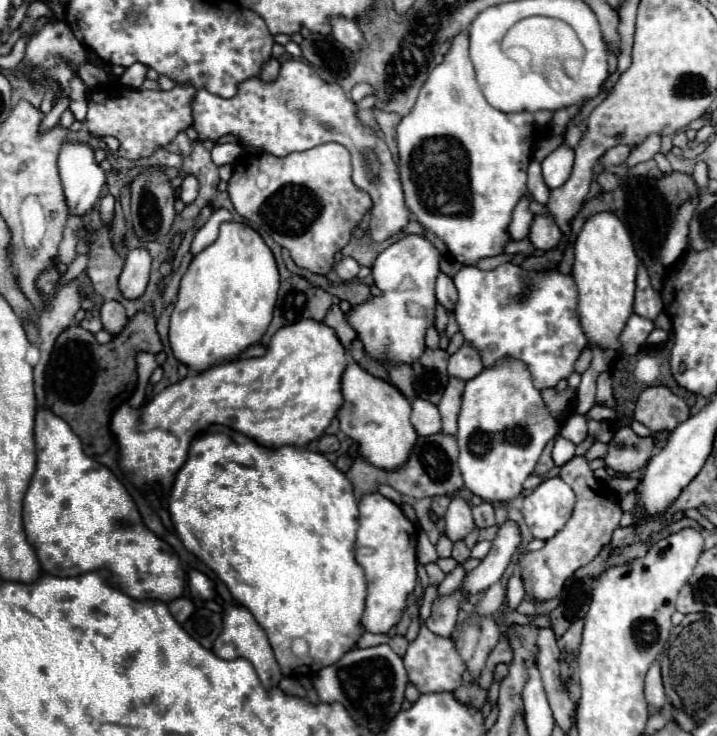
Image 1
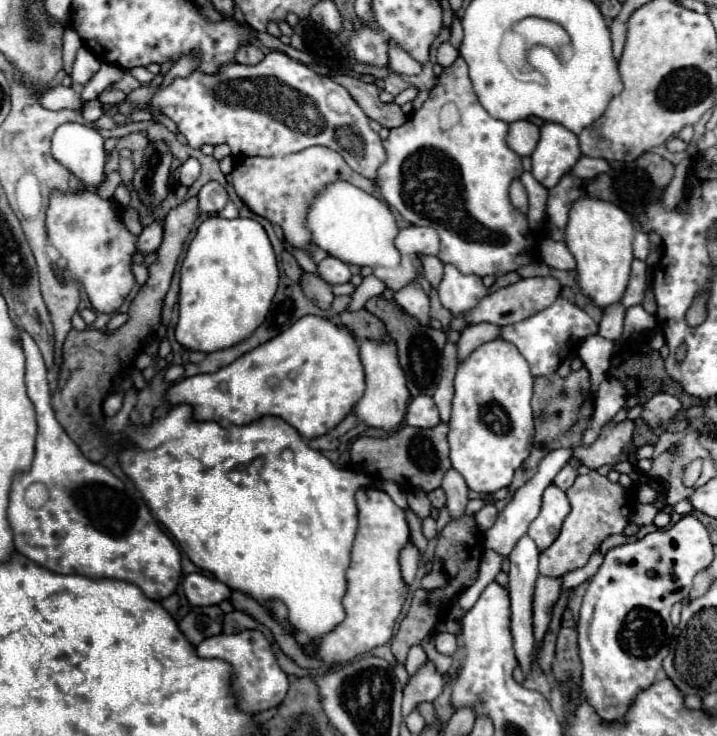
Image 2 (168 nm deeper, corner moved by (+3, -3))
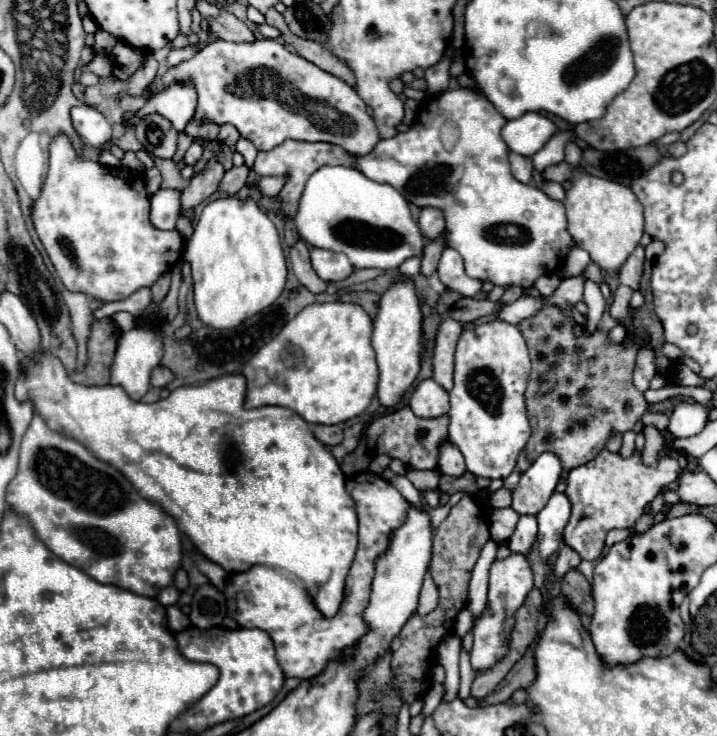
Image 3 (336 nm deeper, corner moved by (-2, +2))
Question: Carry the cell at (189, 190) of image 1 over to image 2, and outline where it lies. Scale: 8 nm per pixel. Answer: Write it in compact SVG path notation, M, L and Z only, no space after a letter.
M189 158L187 162L183 162L181 164L181 176L179 176L179 182L183 184L183 186L191 186L197 178L199 178L199 162L195 160L195 158Z

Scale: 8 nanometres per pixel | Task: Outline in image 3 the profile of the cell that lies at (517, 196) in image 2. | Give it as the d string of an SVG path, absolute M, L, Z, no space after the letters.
M510 151L508 161L510 161L512 175L514 175L518 181L522 181L522 183L530 183L532 171L534 171L532 159L530 159L530 157L524 157L524 155L518 155L518 153L514 153L514 151Z

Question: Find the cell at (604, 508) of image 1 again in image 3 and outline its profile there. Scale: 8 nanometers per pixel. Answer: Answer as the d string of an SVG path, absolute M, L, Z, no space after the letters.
M602 449L590 463L586 463L582 467L576 467L568 473L568 479L566 479L568 487L566 487L564 493L572 503L572 515L570 515L570 521L564 529L564 543L570 545L572 549L576 549L582 559L592 561L592 559L600 557L600 553L604 549L606 533L610 529L634 527L638 517L644 513L644 507L660 493L662 487L676 481L678 475L680 475L680 465L672 457L662 457L662 459L658 459L656 467L648 467L648 465L644 465L642 453L638 449L634 449L634 453L630 457L622 457L620 453L610 453L608 449Z

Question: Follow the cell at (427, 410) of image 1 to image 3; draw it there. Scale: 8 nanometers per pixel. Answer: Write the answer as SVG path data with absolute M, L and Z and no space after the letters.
M424 379L412 391L408 407L414 411L416 417L422 417L422 419L446 415L448 413L448 393L434 379Z

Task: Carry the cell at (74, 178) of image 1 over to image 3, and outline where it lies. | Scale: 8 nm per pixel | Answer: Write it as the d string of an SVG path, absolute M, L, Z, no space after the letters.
M96 105L72 107L72 123L88 147L102 149L112 137L110 121Z

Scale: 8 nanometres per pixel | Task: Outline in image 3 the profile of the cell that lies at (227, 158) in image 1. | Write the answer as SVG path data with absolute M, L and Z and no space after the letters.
M226 123L226 125L220 127L218 141L220 141L222 145L226 145L226 147L234 147L238 139L240 139L240 133L238 133L238 129L236 129L234 125L228 125L228 123Z

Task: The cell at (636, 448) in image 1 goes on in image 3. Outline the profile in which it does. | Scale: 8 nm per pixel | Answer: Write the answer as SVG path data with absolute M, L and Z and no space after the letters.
M546 305L536 315L518 323L518 329L522 331L528 343L530 359L532 359L530 381L524 393L532 433L530 433L526 447L522 449L518 457L518 463L516 463L518 473L524 473L546 451L554 453L560 459L564 471L580 467L592 461L592 457L596 457L600 449L604 449L606 439L612 435L612 431L632 429L634 423L648 409L644 395L632 383L634 359L636 359L638 349L644 345L644 341L632 339L630 343L614 345L608 339L608 331L596 329L592 335L586 335L586 333L574 335L574 325L576 323L568 315L564 315L560 307L554 307L554 305Z

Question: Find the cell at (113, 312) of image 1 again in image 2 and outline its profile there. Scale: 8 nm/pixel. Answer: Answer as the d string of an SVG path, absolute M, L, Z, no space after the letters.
M83 190L79 194L51 194L47 210L47 236L67 260L67 266L61 268L59 276L77 278L97 312L117 312L135 284L131 256L135 254L137 240L127 232L121 218L115 212L101 212L101 198L97 192Z

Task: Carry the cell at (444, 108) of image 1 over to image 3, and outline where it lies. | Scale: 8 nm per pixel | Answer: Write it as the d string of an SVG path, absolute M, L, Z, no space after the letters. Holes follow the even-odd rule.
M454 89L434 97L428 105L428 113L420 113L410 131L398 133L394 139L382 139L370 153L356 155L354 159L356 169L368 179L390 183L418 207L436 207L444 211L448 231L446 245L462 255L468 277L482 283L490 281L500 287L532 287L538 277L552 275L564 265L574 239L566 231L564 205L556 199L550 199L544 191L532 189L532 185L524 185L512 177L508 165L508 147L500 137L504 125L506 119L484 95L472 89ZM448 119L454 119L454 125L460 131L452 149L444 147L440 137L440 129Z

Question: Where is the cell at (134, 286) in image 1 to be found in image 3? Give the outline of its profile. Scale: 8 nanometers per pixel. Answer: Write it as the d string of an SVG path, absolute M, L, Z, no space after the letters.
M158 189L152 195L152 211L150 219L152 225L158 229L174 229L176 221L180 217L180 191L178 189Z

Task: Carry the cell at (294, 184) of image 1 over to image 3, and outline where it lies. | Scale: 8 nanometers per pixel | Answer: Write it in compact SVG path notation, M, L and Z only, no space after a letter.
M286 139L282 145L270 149L270 151L258 151L258 157L254 161L252 171L260 177L264 175L290 175L288 183L284 185L284 189L280 191L280 199L284 201L284 213L294 217L296 215L296 201L300 199L300 193L304 191L304 185L308 181L308 177L324 167L324 165L346 165L346 167L354 167L354 159L348 151L340 149L338 145L332 143L306 143L306 141L294 141L294 139Z

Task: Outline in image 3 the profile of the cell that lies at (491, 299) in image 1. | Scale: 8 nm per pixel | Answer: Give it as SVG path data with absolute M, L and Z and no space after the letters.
M452 247L444 249L444 253L438 261L438 275L440 275L440 281L448 289L462 293L464 297L472 297L482 289L482 283L478 279L472 279L466 275L464 265L462 265L462 257Z

